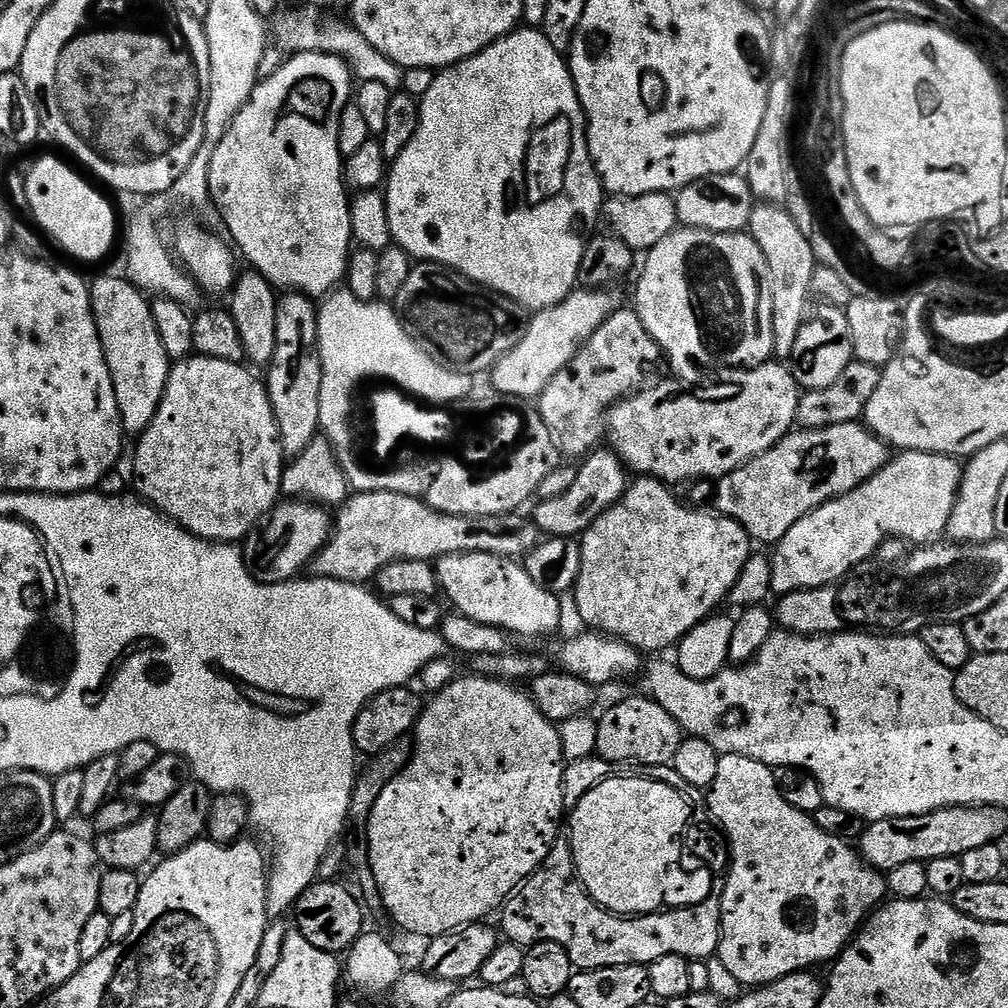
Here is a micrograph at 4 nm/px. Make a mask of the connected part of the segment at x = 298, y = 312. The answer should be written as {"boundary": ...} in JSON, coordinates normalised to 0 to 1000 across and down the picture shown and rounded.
{"boundary":[[[283,289],[274,299],[274,350],[265,366],[266,394],[276,419],[283,453],[300,450],[317,429],[317,392],[319,391],[319,359],[315,339],[315,306],[311,295]]]}

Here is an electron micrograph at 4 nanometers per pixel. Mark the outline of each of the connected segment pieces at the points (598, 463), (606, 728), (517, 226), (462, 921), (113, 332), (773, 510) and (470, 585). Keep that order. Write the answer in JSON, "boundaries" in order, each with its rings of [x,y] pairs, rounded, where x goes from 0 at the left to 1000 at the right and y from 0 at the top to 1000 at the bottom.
{"boundaries":[[[[606,446],[595,447],[588,447],[578,453],[576,460],[579,461],[574,461],[571,464],[571,473],[565,482],[565,486],[562,486],[562,490],[554,490],[554,494],[542,494],[533,499],[532,509],[530,509],[532,525],[541,533],[566,532],[574,534],[578,532],[580,526],[601,505],[609,503],[617,494],[619,485],[625,479],[621,461],[610,448]]],[[[632,688],[609,699],[599,711],[594,711],[591,746],[594,753],[606,754],[612,760],[618,760],[622,754],[630,760],[666,759],[669,748],[673,748],[676,733],[674,716],[661,708],[655,698],[650,698],[638,688]]],[[[523,26],[509,30],[474,54],[433,71],[431,85],[427,85],[427,89],[423,89],[417,99],[417,120],[411,137],[407,137],[403,149],[399,149],[399,153],[388,160],[383,176],[383,197],[387,232],[392,245],[404,250],[410,259],[449,266],[477,286],[486,286],[506,295],[521,308],[545,306],[558,300],[569,289],[575,277],[575,261],[581,235],[584,233],[583,225],[590,218],[592,221],[596,217],[601,191],[583,148],[579,107],[571,92],[563,59],[554,50],[550,50],[546,42],[542,42],[539,31]]],[[[471,669],[455,670],[447,678],[443,679],[438,687],[432,688],[428,691],[429,695],[422,697],[417,703],[417,711],[413,717],[411,723],[411,733],[409,735],[409,751],[405,759],[393,769],[393,771],[387,776],[387,780],[383,780],[383,784],[379,784],[379,788],[375,788],[375,796],[371,796],[371,804],[367,808],[367,815],[365,816],[365,830],[367,831],[367,859],[369,860],[369,866],[371,867],[371,875],[375,875],[375,883],[379,887],[379,895],[383,895],[383,903],[385,904],[388,916],[394,917],[401,925],[406,925],[409,929],[421,929],[420,931],[428,931],[430,929],[440,929],[444,925],[451,925],[453,921],[461,921],[464,917],[475,917],[483,914],[484,908],[488,904],[491,906],[493,902],[499,898],[500,894],[536,860],[537,855],[540,854],[543,849],[548,847],[548,841],[552,838],[556,825],[556,813],[561,813],[562,795],[560,793],[560,763],[562,761],[562,755],[560,752],[560,745],[558,744],[558,732],[556,731],[555,721],[549,715],[544,714],[538,708],[538,704],[532,699],[531,693],[523,686],[515,687],[513,680],[508,677],[501,677],[499,675],[493,675],[487,671],[474,671]]],[[[99,274],[95,279],[90,279],[91,311],[97,323],[97,335],[101,339],[105,363],[113,379],[119,418],[124,430],[135,435],[147,426],[161,399],[169,358],[165,347],[161,347],[157,323],[153,323],[148,295],[130,278],[119,274]]],[[[850,419],[848,421],[832,421],[831,423],[823,423],[822,425],[803,425],[801,427],[787,427],[774,436],[764,446],[760,446],[754,452],[749,452],[747,456],[743,456],[742,459],[737,460],[735,464],[729,464],[726,468],[720,472],[713,473],[712,479],[714,480],[710,484],[710,501],[708,501],[709,507],[716,512],[723,512],[726,516],[731,516],[740,527],[742,527],[743,533],[751,541],[763,540],[763,542],[769,542],[774,539],[774,536],[784,526],[784,522],[788,522],[788,518],[795,516],[800,510],[804,510],[809,504],[814,504],[815,501],[821,496],[829,496],[833,492],[837,492],[843,486],[847,486],[851,482],[855,482],[855,478],[859,478],[867,470],[871,470],[871,466],[875,466],[880,462],[883,455],[882,441],[877,438],[872,437],[864,427],[860,425],[856,420]]],[[[455,548],[438,552],[431,563],[433,578],[444,590],[447,602],[470,613],[470,617],[496,623],[512,633],[540,631],[556,619],[557,592],[538,585],[538,581],[522,569],[519,559],[511,555],[481,548]]]]}

